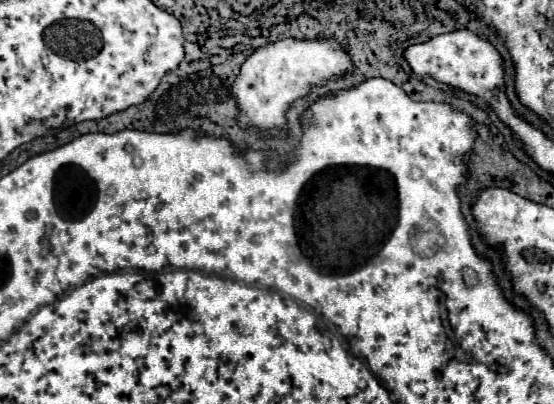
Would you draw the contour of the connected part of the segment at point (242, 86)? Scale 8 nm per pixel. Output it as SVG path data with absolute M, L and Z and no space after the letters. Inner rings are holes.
M284 38L276 44L254 50L242 64L240 76L232 86L232 92L238 98L238 108L242 112L240 124L244 128L284 128L284 114L298 96L306 96L312 84L322 84L326 78L342 74L350 68L350 58L338 48L334 40L300 42L294 38Z

